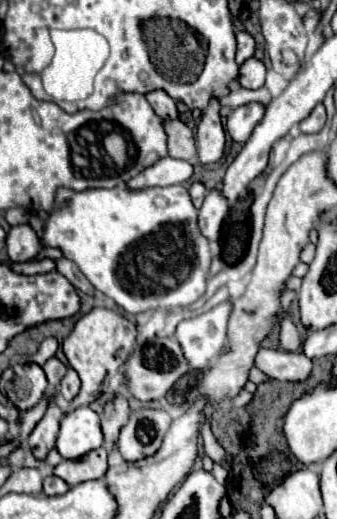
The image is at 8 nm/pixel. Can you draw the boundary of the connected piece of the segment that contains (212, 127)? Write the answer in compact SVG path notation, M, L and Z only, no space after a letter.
M210 98L208 108L204 110L204 116L198 124L198 160L202 164L210 164L222 158L224 154L224 128L220 122L220 100Z

